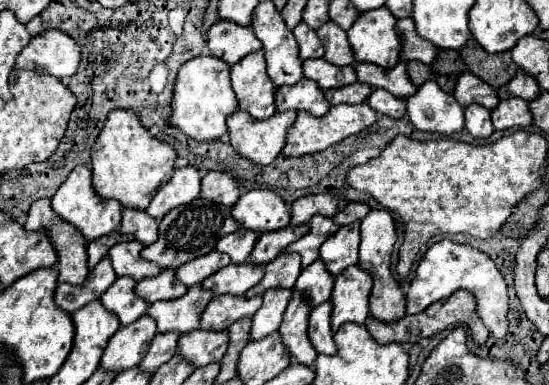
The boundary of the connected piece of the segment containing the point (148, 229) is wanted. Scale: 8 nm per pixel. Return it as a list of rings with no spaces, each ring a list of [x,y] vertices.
[[[125,207],[119,231],[133,233],[137,241],[141,241],[143,245],[151,245],[159,237],[159,221],[155,217],[151,217],[147,211]]]

